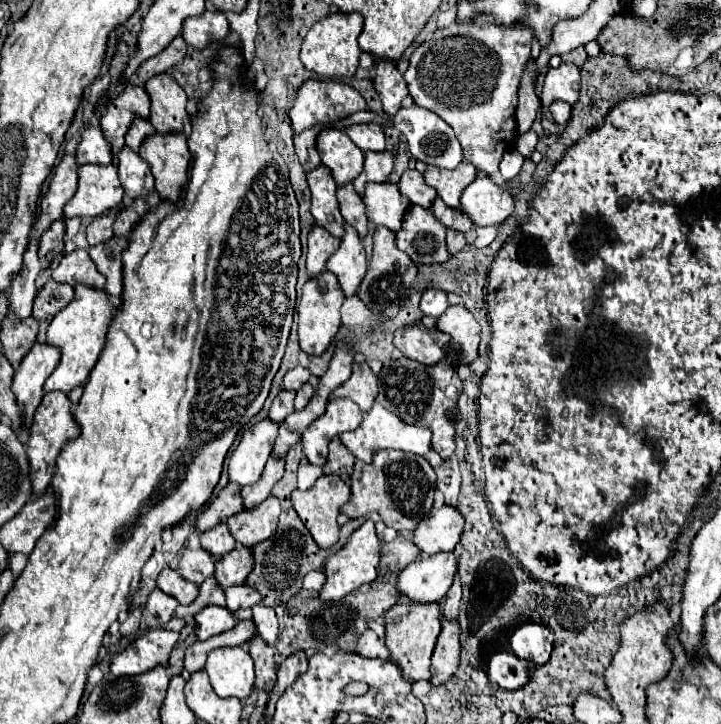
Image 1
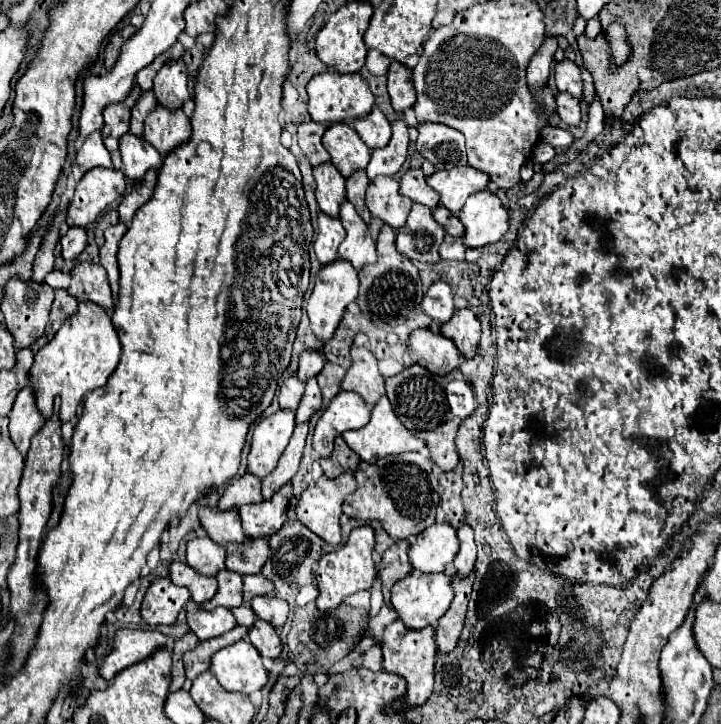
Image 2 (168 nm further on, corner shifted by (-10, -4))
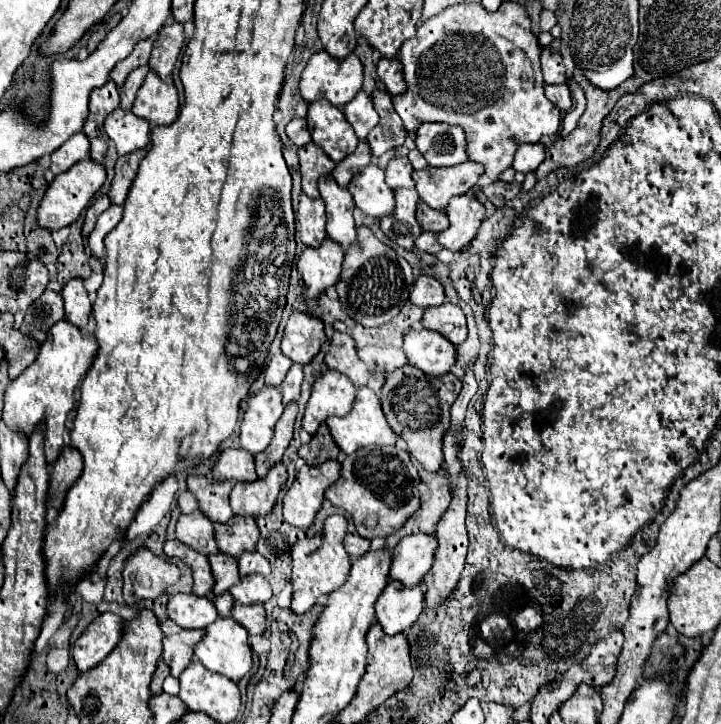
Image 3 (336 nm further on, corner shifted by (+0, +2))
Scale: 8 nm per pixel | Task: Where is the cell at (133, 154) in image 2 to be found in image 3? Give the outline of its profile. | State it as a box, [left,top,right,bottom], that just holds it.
[105,109,151,157]

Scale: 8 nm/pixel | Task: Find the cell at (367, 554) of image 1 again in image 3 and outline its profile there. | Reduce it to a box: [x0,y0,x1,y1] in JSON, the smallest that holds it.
[291,515,351,613]

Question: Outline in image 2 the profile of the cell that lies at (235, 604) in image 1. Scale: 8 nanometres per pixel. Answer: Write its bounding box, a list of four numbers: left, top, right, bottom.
[243,575,273,603]

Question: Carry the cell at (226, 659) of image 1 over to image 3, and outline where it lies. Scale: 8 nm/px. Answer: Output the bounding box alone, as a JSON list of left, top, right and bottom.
[195,617,253,681]

